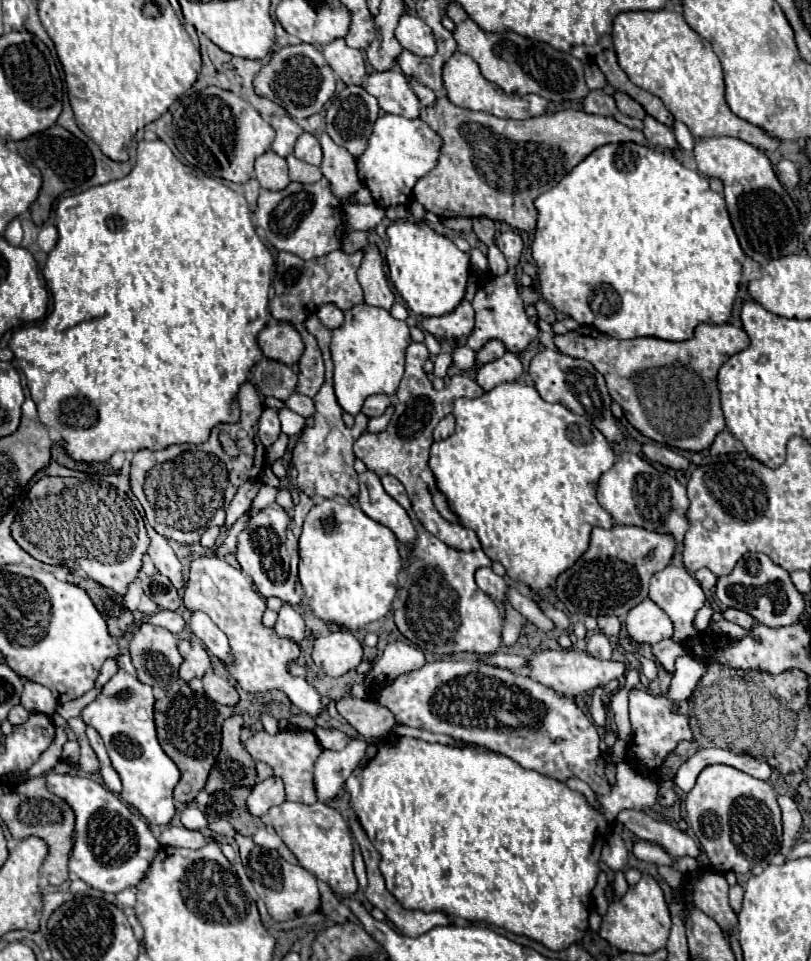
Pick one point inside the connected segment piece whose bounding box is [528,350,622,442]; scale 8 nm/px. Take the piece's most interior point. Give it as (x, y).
(575, 383)

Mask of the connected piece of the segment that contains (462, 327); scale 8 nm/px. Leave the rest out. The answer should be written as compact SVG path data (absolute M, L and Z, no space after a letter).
M462 300L456 310L438 318L424 318L424 330L438 340L466 338L474 330L474 310L468 300Z

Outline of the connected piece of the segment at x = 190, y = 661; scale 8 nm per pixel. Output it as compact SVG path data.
M184 638L180 640L178 648L180 648L180 654L184 656L184 664L180 666L180 678L184 682L190 682L192 678L202 678L206 670L212 668L210 656L200 642L192 642Z

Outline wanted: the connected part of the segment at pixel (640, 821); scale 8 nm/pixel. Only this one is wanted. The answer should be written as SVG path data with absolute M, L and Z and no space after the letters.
M622 810L616 818L622 822L630 832L634 832L640 840L662 844L670 856L692 856L698 858L700 848L698 844L682 830L676 830L668 822L658 822L650 814L640 810Z

